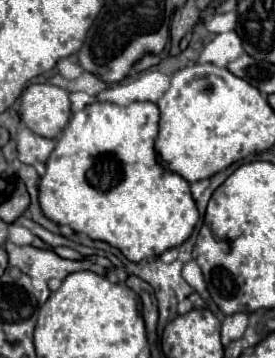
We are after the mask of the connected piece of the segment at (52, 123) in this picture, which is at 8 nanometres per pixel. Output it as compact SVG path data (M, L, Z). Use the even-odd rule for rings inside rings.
M34 83L24 89L20 119L40 137L56 139L70 119L68 91L50 83Z

